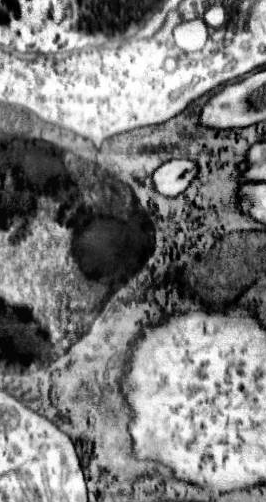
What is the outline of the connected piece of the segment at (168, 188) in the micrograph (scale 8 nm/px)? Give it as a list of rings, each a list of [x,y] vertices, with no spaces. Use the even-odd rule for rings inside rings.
[[[191,159],[167,161],[153,175],[155,189],[161,195],[175,197],[175,195],[179,195],[179,193],[183,193],[187,189],[187,185],[193,181],[197,171],[199,171],[197,163],[191,161]]]

